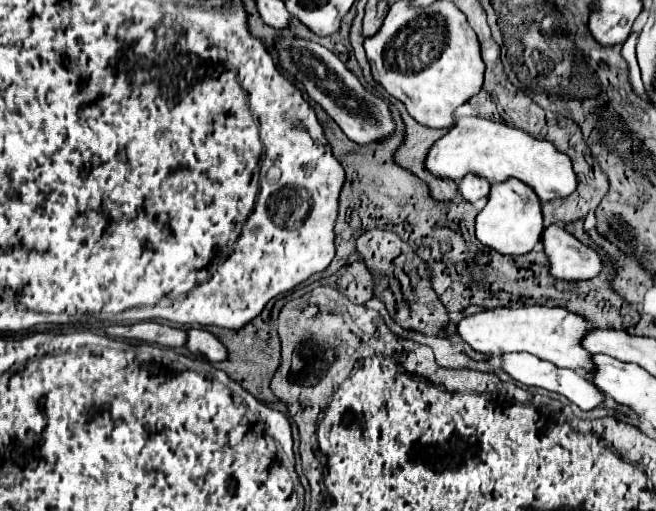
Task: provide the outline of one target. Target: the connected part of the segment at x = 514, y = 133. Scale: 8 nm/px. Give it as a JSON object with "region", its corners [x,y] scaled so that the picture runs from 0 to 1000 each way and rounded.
{"region":[[[694,225],[694,241],[684,256],[669,268],[651,295],[648,327],[657,342],[675,350],[706,350],[706,342],[730,342],[745,358],[761,358],[767,350],[785,346],[806,358],[825,393],[864,386],[880,366],[880,346],[870,327],[870,311],[849,295],[843,280],[822,276],[794,252],[773,249],[767,241],[752,241],[736,229],[703,229]]]}

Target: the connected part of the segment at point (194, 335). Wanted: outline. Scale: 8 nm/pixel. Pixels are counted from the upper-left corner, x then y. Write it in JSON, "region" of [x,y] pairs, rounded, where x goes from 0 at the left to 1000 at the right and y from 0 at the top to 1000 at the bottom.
{"region":[[[285,644],[282,679],[288,683],[291,695],[309,699],[309,703],[316,703],[322,710],[346,703],[346,683],[340,679],[340,671],[313,644]]]}

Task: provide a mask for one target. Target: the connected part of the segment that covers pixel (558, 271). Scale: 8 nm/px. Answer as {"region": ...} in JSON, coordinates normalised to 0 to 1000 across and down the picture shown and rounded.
{"region":[[[855,440],[831,444],[825,479],[837,538],[846,546],[901,546],[916,530],[916,503],[901,483],[883,476]]]}

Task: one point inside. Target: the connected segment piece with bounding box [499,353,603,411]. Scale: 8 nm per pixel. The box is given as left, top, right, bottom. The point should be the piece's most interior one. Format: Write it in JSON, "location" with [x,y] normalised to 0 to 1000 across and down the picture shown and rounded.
{"location":[802,722]}

